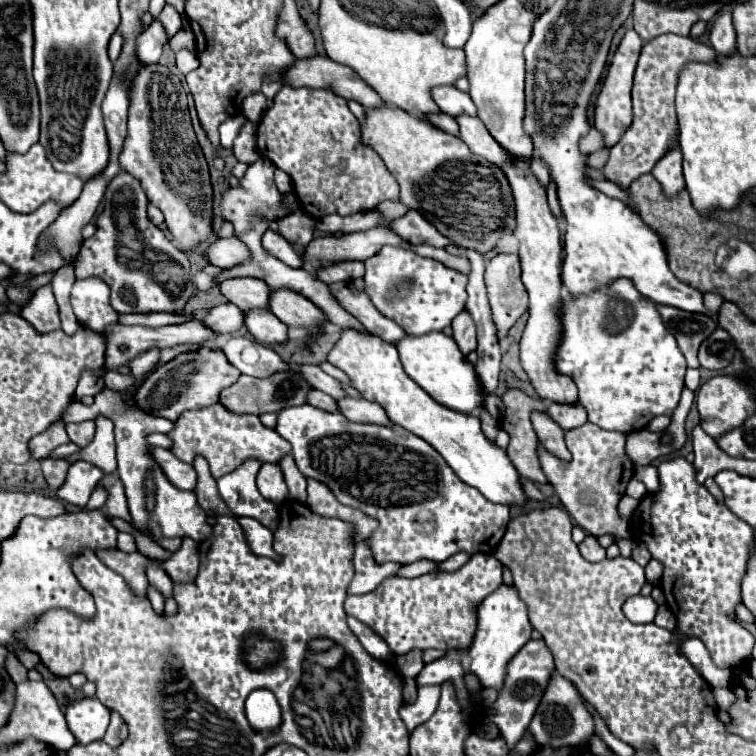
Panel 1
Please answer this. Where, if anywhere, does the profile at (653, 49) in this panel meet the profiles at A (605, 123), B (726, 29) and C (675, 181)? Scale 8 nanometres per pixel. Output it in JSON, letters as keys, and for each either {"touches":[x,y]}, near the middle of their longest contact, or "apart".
{"A":{"touches":[631,96]},"B":{"touches":[715,51]},"C":{"touches":[661,158]}}

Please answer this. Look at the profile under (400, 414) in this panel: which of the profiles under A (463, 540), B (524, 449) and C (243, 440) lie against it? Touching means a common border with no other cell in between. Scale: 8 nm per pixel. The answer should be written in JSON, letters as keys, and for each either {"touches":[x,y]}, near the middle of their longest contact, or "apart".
{"A":{"touches":[450,466]},"B":{"touches":[512,463]},"C":"apart"}

